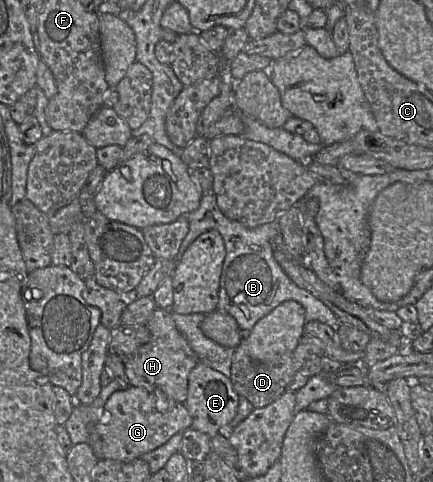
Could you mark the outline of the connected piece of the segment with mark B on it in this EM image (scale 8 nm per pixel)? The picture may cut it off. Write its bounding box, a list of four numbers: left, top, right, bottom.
[174,193,341,333]

